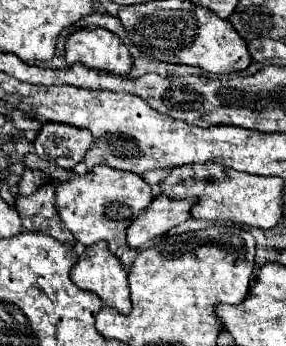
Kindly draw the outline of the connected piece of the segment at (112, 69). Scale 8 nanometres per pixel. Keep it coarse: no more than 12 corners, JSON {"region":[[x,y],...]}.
{"region":[[103,27],[73,31],[67,65],[83,63],[121,77],[129,49]]}

